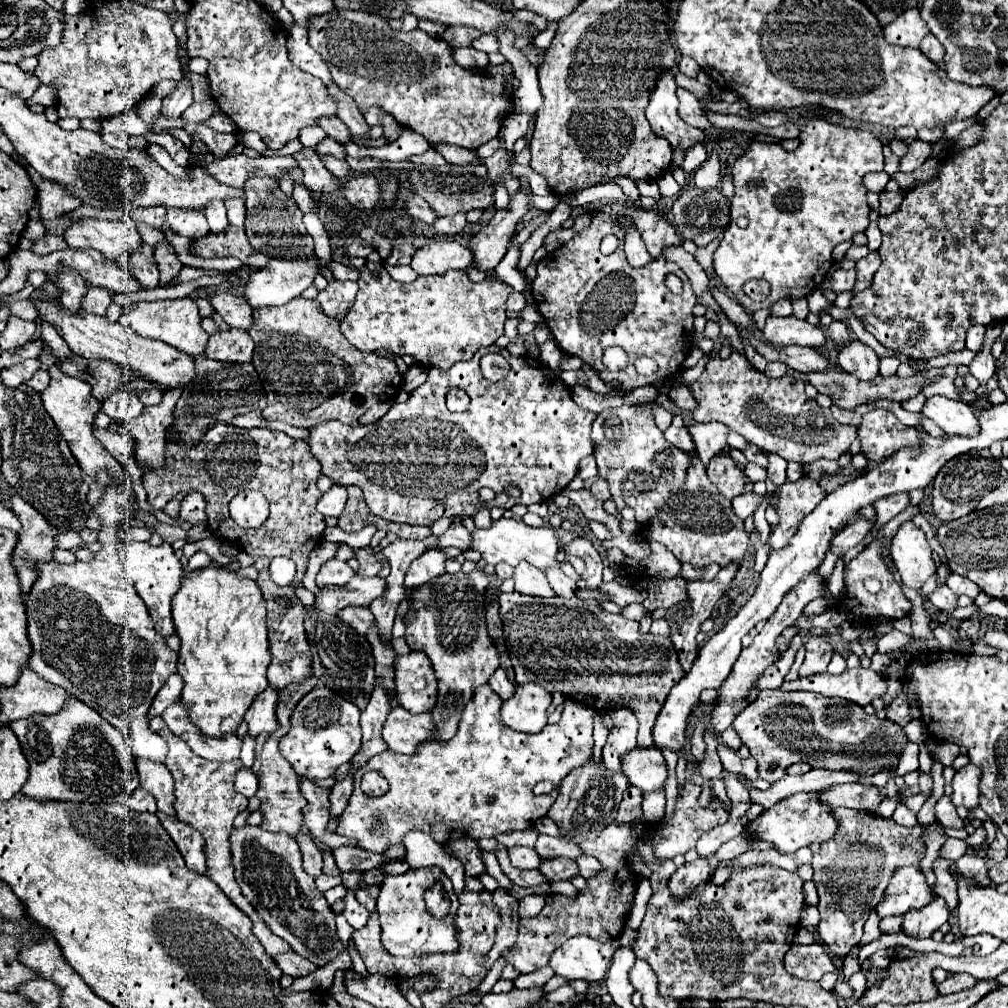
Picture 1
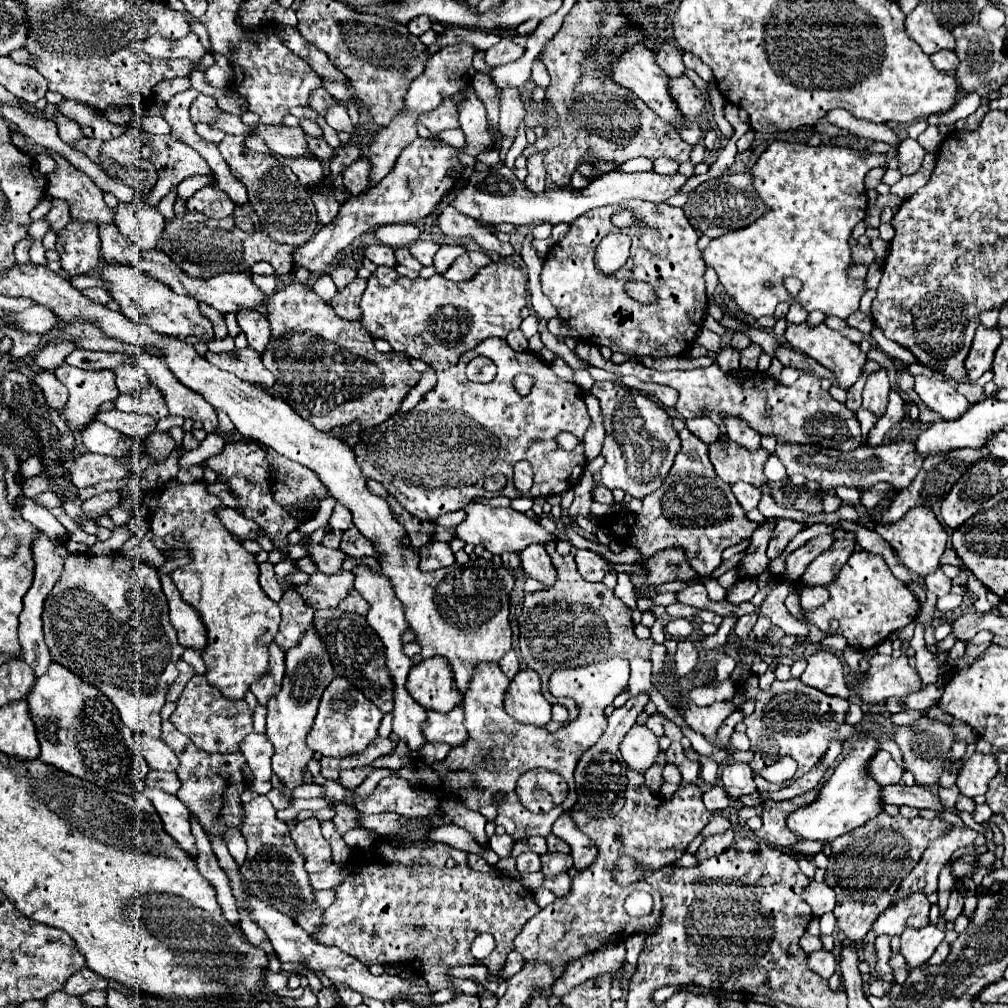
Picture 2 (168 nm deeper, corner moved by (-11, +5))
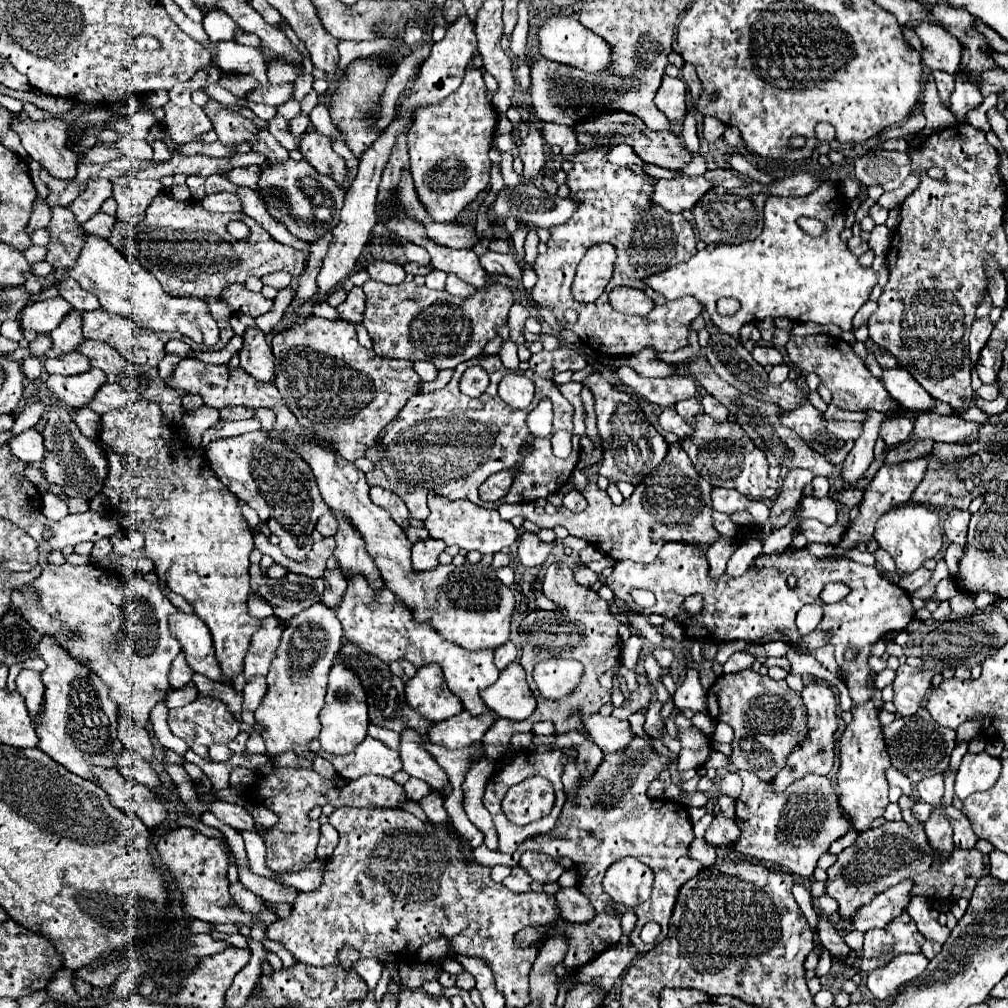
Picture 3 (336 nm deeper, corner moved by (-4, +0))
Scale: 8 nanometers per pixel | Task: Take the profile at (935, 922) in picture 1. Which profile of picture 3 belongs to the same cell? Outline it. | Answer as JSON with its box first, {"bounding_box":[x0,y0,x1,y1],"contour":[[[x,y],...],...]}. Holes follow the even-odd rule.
{"bounding_box":[866,953,928,1001],"contour":[[[906,953],[890,961],[890,965],[870,973],[866,985],[878,1001],[894,1001],[896,995],[900,993],[900,987],[918,977],[926,969],[926,965],[928,959],[922,953],[918,955]]]}

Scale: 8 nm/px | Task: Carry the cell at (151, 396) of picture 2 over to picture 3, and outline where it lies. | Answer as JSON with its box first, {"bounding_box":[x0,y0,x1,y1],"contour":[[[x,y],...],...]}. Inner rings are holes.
{"bounding_box":[88,383,136,413],"contour":[[[104,383],[98,393],[94,395],[94,399],[88,403],[88,407],[96,413],[106,413],[106,411],[114,411],[120,409],[122,405],[126,405],[128,401],[136,399],[136,393],[130,393],[126,389],[122,389],[122,385],[118,383]]]}

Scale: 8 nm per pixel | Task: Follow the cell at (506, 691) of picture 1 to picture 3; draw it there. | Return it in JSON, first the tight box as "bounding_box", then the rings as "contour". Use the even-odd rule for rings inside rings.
{"bounding_box":[494,641,518,669],"contour":[[[508,641],[508,643],[504,643],[504,645],[500,645],[500,647],[496,649],[494,663],[496,663],[496,667],[498,667],[498,669],[504,669],[508,663],[516,661],[516,657],[518,657],[518,651],[516,651],[514,643],[512,643],[512,641]]]}

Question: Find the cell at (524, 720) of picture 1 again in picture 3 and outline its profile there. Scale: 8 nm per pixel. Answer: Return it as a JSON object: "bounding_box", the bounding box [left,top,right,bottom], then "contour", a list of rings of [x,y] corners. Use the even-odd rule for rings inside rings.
{"bounding_box":[480,663,536,721],"contour":[[[510,663],[506,669],[502,669],[498,681],[484,689],[480,699],[500,717],[514,721],[524,721],[536,709],[536,697],[526,683],[520,663]]]}

